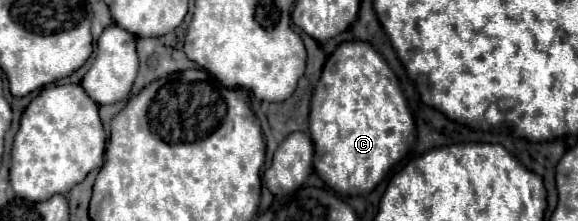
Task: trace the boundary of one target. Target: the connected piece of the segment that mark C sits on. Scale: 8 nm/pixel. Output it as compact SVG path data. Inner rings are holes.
M366 41L342 43L328 57L310 103L309 131L316 147L313 156L315 172L328 187L342 195L370 193L380 181L388 177L397 163L407 158L416 141L414 119L402 95L398 77L388 67L384 57Z

